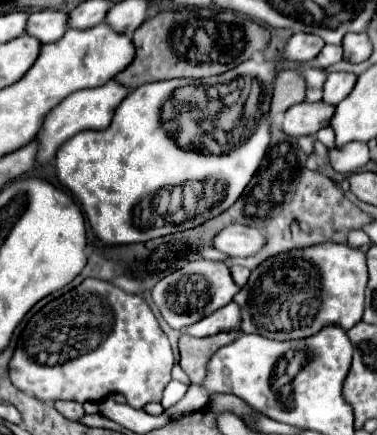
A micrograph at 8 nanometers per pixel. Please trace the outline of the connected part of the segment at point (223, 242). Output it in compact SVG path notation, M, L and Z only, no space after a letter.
M233 224L217 234L217 238L213 240L213 246L217 250L225 252L227 256L247 258L247 256L257 254L257 250L261 250L261 246L265 246L265 234L251 226Z

